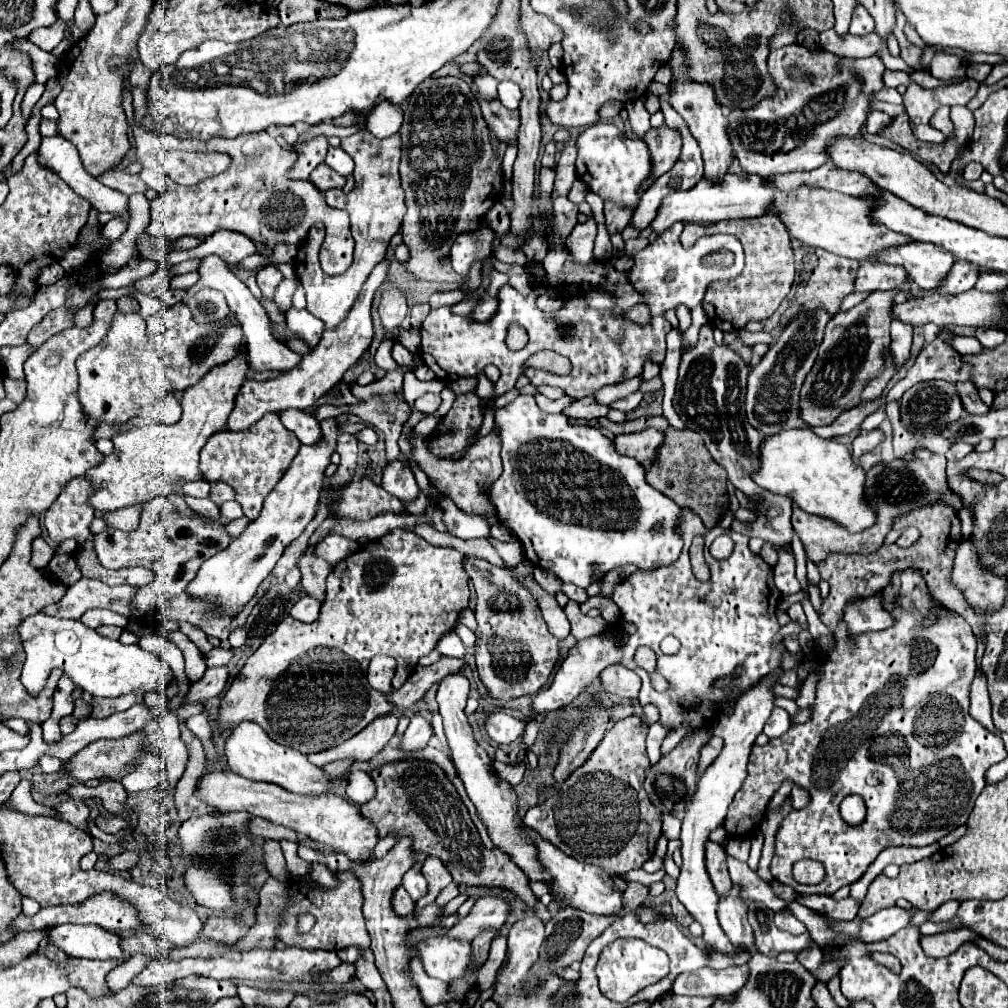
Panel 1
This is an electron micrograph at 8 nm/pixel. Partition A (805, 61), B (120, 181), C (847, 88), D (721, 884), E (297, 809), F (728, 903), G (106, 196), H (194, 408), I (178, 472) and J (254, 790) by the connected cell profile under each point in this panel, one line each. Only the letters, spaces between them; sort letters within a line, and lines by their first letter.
A C
B
D
E J
F
G
H I

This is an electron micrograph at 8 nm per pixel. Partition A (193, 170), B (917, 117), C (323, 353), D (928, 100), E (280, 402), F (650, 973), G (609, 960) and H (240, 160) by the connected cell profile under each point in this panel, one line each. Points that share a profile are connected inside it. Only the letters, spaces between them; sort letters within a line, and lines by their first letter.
A
B D
C E
F G
H

